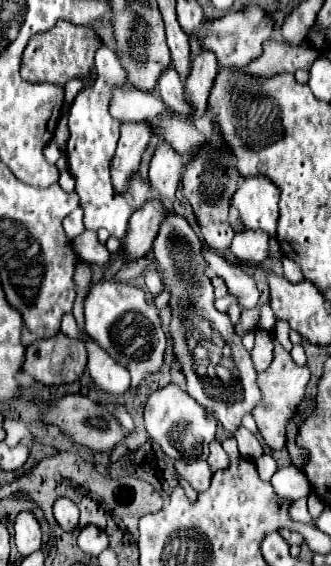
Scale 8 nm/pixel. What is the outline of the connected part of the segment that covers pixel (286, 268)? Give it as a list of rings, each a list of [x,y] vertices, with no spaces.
[[[285,256],[281,258],[281,262],[283,262],[283,276],[285,276],[289,282],[301,282],[301,280],[303,280],[301,268],[299,268],[295,262],[287,260]]]

